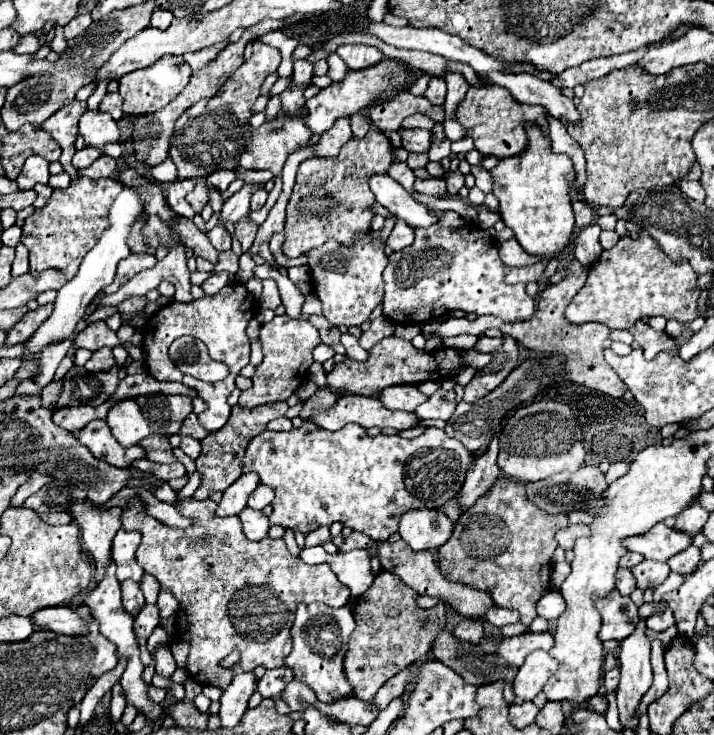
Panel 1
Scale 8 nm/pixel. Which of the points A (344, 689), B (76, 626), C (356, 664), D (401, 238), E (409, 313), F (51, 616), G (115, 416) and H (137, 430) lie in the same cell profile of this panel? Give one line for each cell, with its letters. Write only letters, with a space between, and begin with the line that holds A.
A
B F
C
D
E
G H

